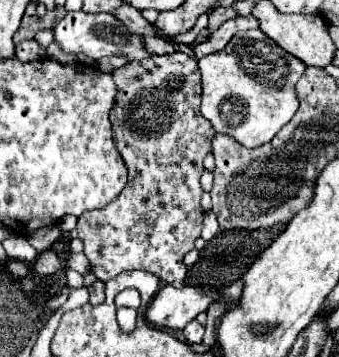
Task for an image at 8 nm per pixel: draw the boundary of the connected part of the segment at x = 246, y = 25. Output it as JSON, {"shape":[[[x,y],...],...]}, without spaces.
{"shape":[[[237,16],[237,18],[233,18],[233,20],[227,20],[219,30],[215,30],[215,32],[211,34],[211,38],[209,38],[205,44],[195,44],[193,52],[195,52],[197,58],[203,58],[203,56],[207,56],[207,54],[213,54],[213,52],[225,48],[227,42],[229,42],[239,30],[249,30],[249,28],[259,28],[259,24],[257,24],[257,20],[255,20],[253,16],[247,16],[247,18]]]}

